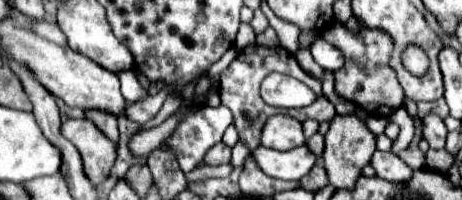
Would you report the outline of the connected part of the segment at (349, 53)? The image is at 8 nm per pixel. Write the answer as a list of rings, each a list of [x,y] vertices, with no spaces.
[[[337,22],[323,32],[323,38],[329,40],[333,46],[337,46],[345,56],[345,66],[335,72],[335,92],[341,98],[359,104],[367,112],[379,116],[389,116],[403,104],[401,84],[397,82],[395,72],[387,66],[389,54],[393,50],[389,34],[367,28],[361,28],[361,34],[351,34],[341,22]]]

